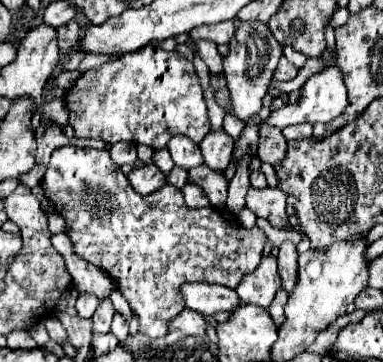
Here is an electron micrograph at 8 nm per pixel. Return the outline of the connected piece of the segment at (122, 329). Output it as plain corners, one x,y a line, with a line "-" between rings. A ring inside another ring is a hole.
116,313
112,319
112,333
120,343
126,341
126,337
128,337
128,323
124,321
124,317
120,313

